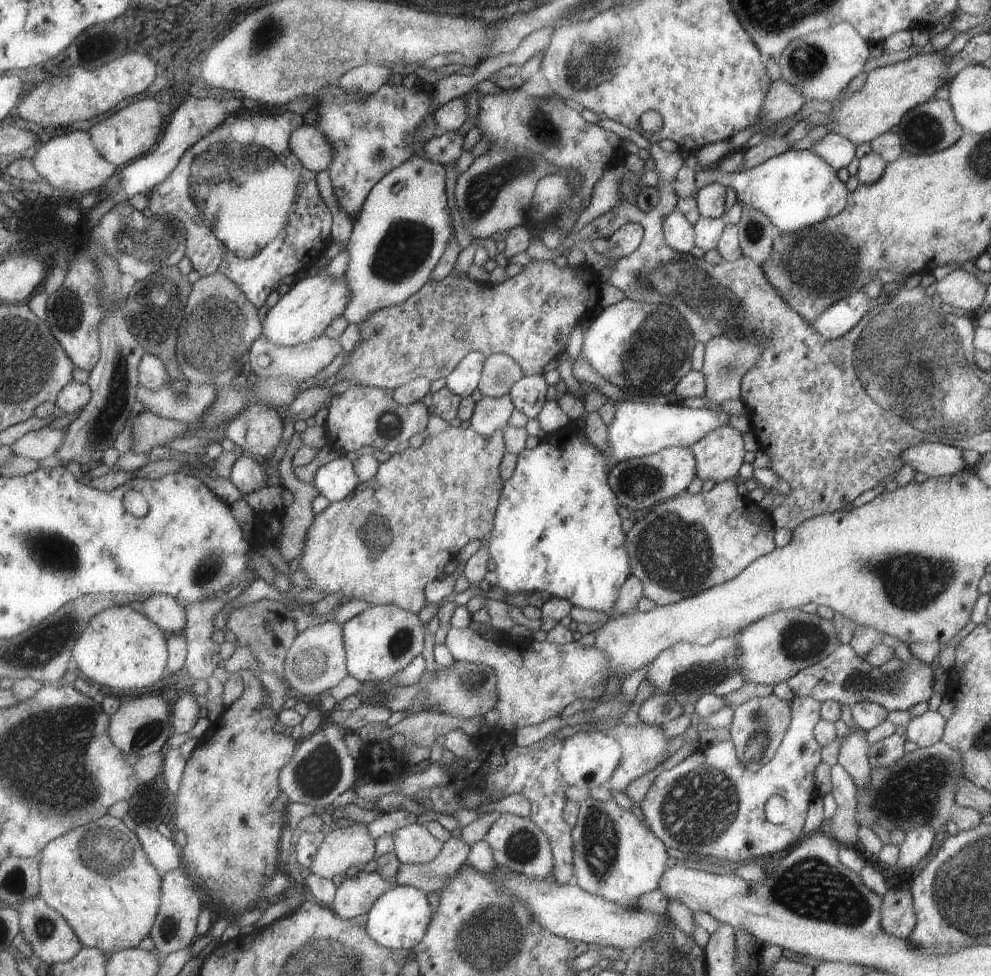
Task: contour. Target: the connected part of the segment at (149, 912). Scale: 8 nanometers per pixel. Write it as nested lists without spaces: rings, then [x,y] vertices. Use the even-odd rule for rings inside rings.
[[[107,815],[94,823],[84,825],[81,828],[77,828],[77,830],[73,830],[73,832],[69,831],[69,834],[65,833],[63,836],[56,838],[45,846],[40,855],[40,896],[69,921],[85,947],[104,950],[109,957],[119,951],[141,946],[141,941],[151,934],[162,903],[162,877],[160,870],[149,860],[139,835],[135,834],[123,820],[117,820],[117,818],[111,818],[111,816]]]

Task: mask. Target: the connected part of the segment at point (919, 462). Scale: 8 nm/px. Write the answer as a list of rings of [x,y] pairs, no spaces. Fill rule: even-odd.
[[[919,443],[907,447],[902,452],[902,461],[914,472],[935,478],[941,475],[951,476],[965,466],[961,449],[942,443]]]

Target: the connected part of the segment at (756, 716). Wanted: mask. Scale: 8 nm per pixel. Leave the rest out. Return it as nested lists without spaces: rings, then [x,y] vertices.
[[[773,693],[766,697],[754,697],[733,707],[731,724],[728,726],[729,740],[733,743],[737,760],[755,772],[769,760],[780,745],[790,725],[790,705]]]

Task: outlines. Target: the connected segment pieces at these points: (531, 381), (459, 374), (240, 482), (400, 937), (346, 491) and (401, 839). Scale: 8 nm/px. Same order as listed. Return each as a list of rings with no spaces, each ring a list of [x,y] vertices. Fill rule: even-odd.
[[[543,374],[523,377],[510,392],[516,409],[528,418],[537,418],[545,402],[547,386]]]
[[[473,351],[468,354],[448,376],[448,387],[462,398],[473,394],[480,385],[488,358],[484,352]]]
[[[245,454],[235,459],[231,471],[231,482],[235,484],[237,489],[245,493],[269,485],[270,472],[259,460],[259,457],[254,455],[247,456]]]
[[[401,885],[383,893],[381,898],[376,900],[368,914],[367,930],[369,936],[383,946],[409,950],[425,938],[432,924],[433,915],[433,906],[423,889]]]
[[[339,456],[320,467],[313,483],[329,501],[347,498],[361,484],[354,462],[346,456]]]
[[[413,823],[394,832],[395,852],[402,863],[423,864],[434,861],[446,845],[437,840],[425,825]]]

